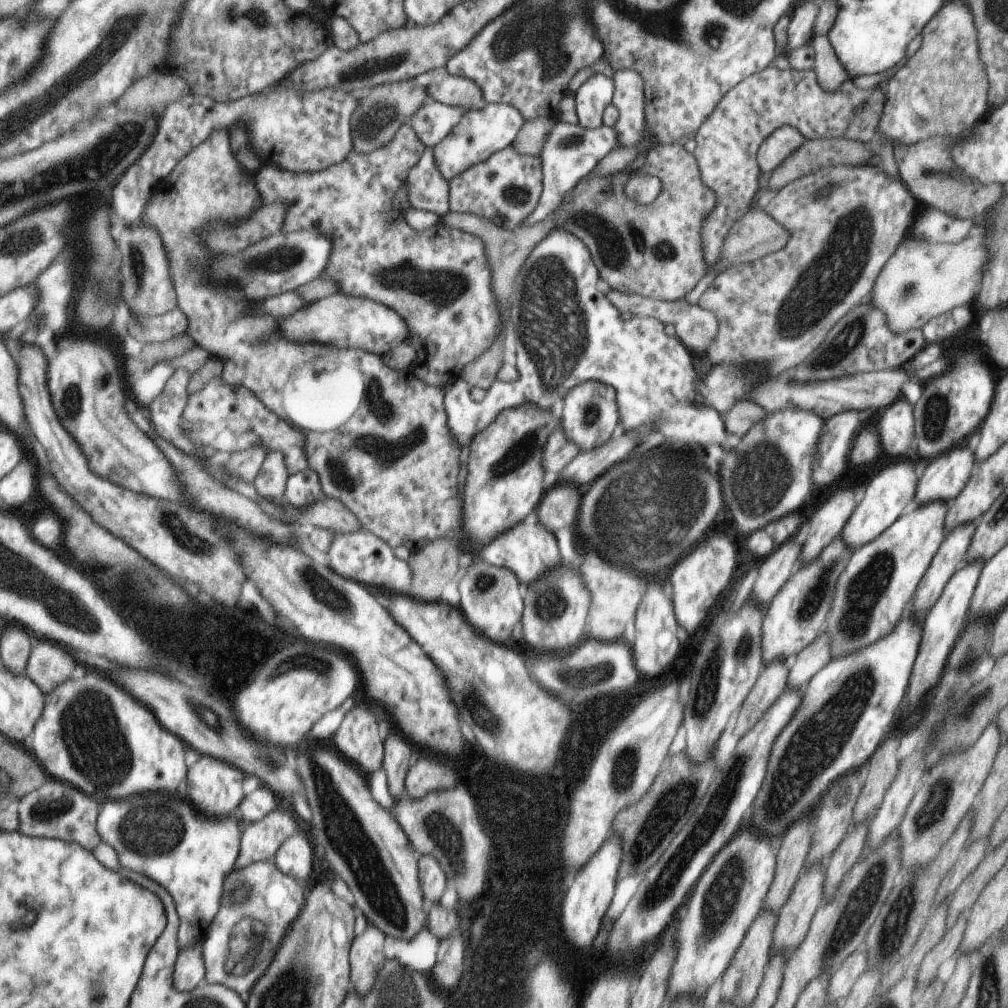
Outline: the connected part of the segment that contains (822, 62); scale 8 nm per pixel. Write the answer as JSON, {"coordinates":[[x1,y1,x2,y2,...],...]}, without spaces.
{"coordinates":[[813,34,811,42,815,52,814,71,817,72,821,86,832,94,842,86,842,82,850,79,850,76,838,62,828,35]]}

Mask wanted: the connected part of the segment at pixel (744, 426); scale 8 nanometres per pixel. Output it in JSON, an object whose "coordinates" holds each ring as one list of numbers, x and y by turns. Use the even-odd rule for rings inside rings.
{"coordinates":[[744,399,731,406,730,412,726,414,726,426,734,441,744,438,752,430,752,426,764,418,764,414,766,410,750,400]]}

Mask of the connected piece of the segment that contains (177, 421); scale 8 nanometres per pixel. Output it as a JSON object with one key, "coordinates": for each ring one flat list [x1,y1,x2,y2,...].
{"coordinates":[[178,368,177,374,172,376,164,394,150,406,154,430,180,448,188,448,190,444,188,442,190,438,182,428,184,411,189,405,190,382,190,370]]}

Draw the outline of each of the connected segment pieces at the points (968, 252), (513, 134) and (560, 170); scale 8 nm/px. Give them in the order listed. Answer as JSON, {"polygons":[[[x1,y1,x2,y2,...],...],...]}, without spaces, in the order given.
{"polygons":[[[987,223,983,229,981,235,957,243,934,244,924,240,912,240,908,236,899,245,897,252,889,258,888,264,877,277,877,282,873,286,873,296,869,299,872,308,886,311,886,324,894,334,904,334,916,329,923,330,926,322,930,322,931,318,936,318,957,306,974,307,985,269,993,261,990,242,986,242]],[[486,103,481,105,480,109,470,110,444,141,432,147,434,164,438,166,442,178,446,182,452,182,466,170,484,162,500,150,508,148,520,136,525,121,525,115,517,107,509,104]],[[557,118,554,128,548,132,546,142,538,154,544,163,544,192,529,220,522,222,520,227,529,228,551,215,565,200,566,194,576,189,579,183,596,168,596,164,617,145,618,131,615,131,614,127,599,126,595,129,587,129]]]}

